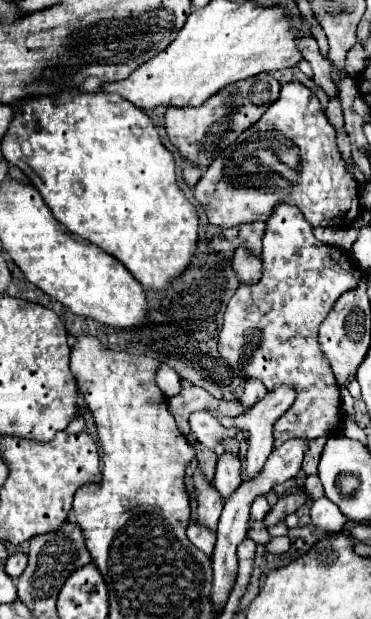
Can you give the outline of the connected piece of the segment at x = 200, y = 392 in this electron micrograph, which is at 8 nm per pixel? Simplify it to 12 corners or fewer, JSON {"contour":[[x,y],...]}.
{"contour":[[182,382],[182,392],[168,400],[178,430],[190,434],[192,412],[210,410],[240,416],[240,402],[216,400],[204,388]]}

